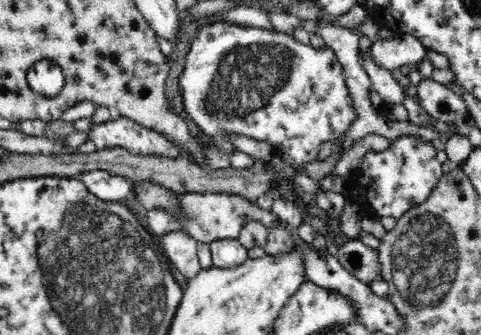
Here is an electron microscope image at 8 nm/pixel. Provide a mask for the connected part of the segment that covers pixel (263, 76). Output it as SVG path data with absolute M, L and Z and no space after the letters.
M218 21L200 29L188 51L186 69L178 85L184 97L184 111L210 141L212 137L226 139L228 135L244 135L256 141L268 141L294 163L308 165L316 161L320 143L336 143L356 121L356 111L342 75L344 71L328 47L314 49L312 45L302 45L292 35L278 33L276 29L268 31Z

